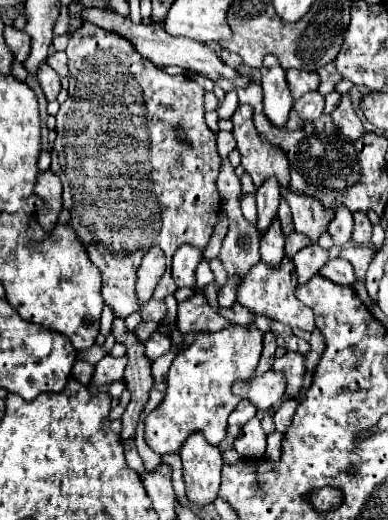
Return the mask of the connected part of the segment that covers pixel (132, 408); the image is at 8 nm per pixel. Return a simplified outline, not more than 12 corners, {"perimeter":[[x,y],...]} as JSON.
{"perimeter":[[115,317],[115,341],[127,347],[123,381],[131,401],[121,417],[121,441],[135,429],[155,379],[143,343]]}

